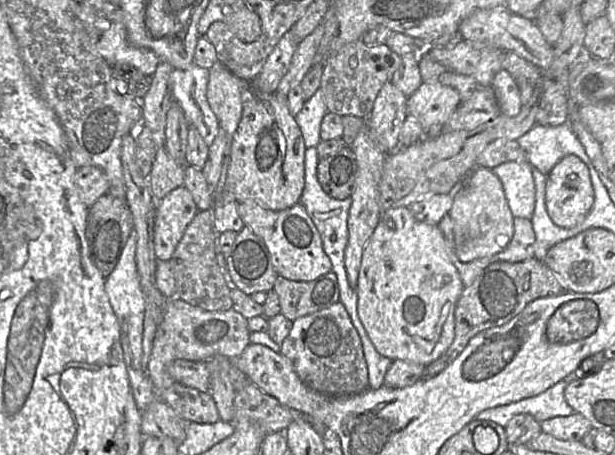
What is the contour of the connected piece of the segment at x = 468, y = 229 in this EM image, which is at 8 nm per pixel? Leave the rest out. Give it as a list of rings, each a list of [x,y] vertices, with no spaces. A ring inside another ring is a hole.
[[[475,167],[460,181],[452,197],[449,216],[453,223],[455,254],[461,262],[492,256],[506,248],[513,236],[514,217],[501,181],[491,169]]]

